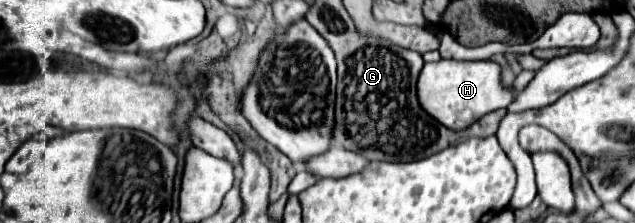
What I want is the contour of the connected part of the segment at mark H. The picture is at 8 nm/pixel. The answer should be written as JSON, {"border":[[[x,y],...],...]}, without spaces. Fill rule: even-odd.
{"border":[[[438,60],[424,64],[418,76],[418,102],[422,110],[434,116],[442,126],[450,130],[464,130],[484,114],[506,108],[514,100],[512,88],[504,88],[500,82],[500,66],[490,60],[482,62],[460,62],[460,60]]]}

